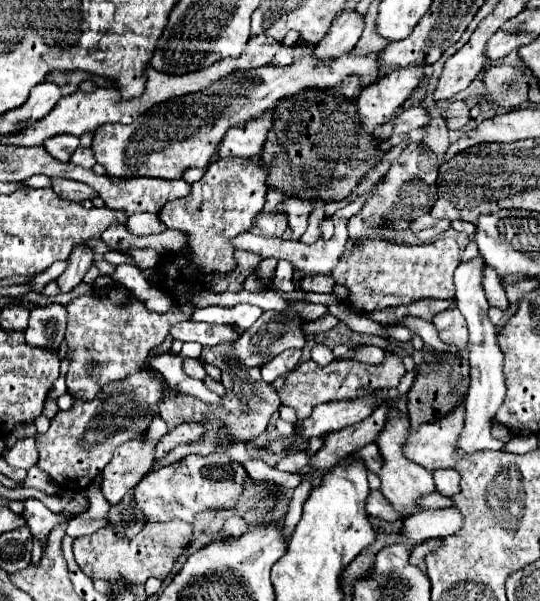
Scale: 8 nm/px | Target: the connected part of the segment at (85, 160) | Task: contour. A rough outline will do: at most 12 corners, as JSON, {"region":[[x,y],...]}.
{"region":[[82,148],[72,154],[70,162],[88,170],[96,164],[92,150]]}

